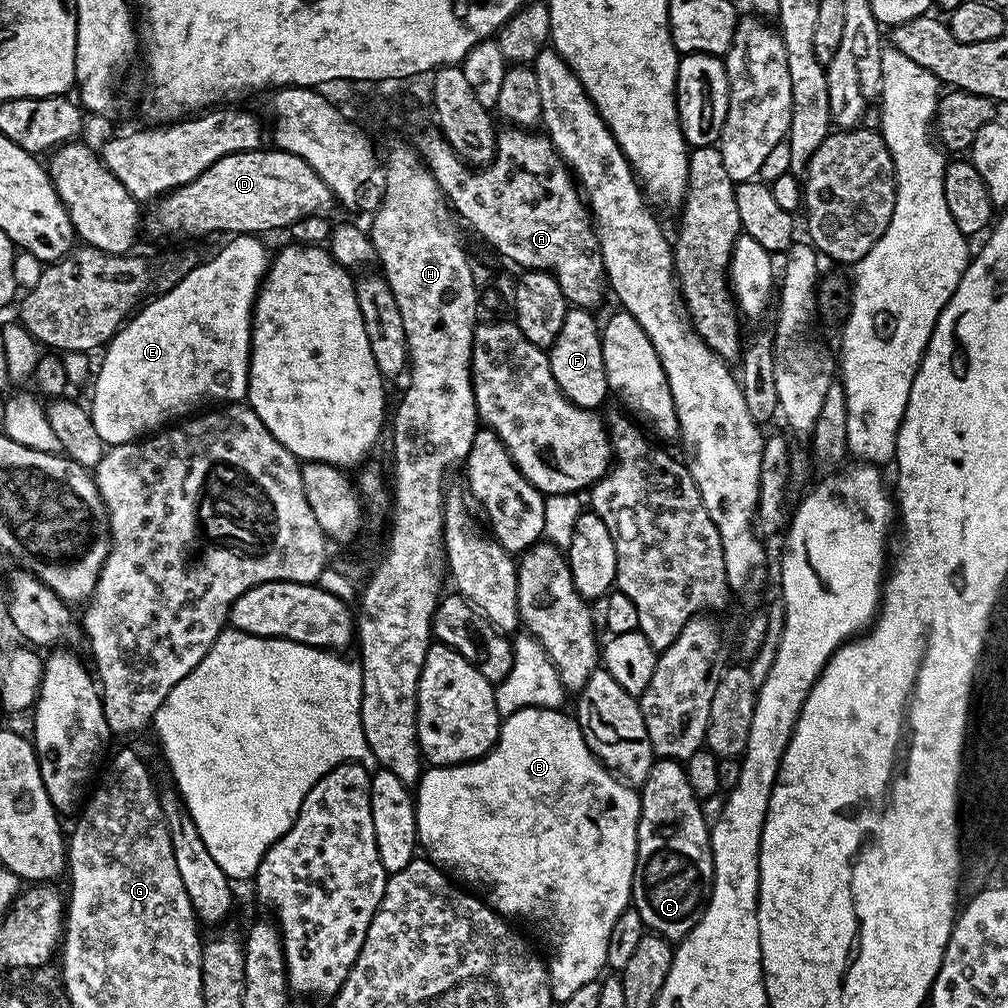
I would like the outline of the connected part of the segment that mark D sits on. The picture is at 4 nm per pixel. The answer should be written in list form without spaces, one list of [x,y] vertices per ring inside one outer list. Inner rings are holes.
[[[259,150],[232,153],[214,162],[209,169],[189,184],[182,185],[160,196],[151,205],[152,209],[142,216],[142,228],[154,239],[163,236],[208,236],[211,232],[227,234],[265,234],[275,228],[291,229],[294,222],[307,216],[331,213],[334,197],[326,182],[302,158],[279,150]]]

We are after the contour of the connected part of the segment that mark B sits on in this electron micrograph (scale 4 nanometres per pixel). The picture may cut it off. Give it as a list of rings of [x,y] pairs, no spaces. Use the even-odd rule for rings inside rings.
[[[526,707],[503,717],[496,744],[483,758],[471,760],[468,764],[451,764],[449,768],[429,767],[415,785],[414,799],[416,801],[416,838],[423,855],[437,868],[447,873],[453,881],[459,882],[461,885],[469,884],[469,886],[464,886],[471,889],[495,912],[500,913],[509,921],[521,920],[522,923],[529,924],[548,943],[549,953],[547,952],[546,963],[548,978],[552,985],[552,999],[556,1002],[563,1002],[570,998],[570,994],[575,994],[579,988],[586,986],[591,980],[597,979],[605,971],[608,962],[610,932],[614,930],[614,922],[618,922],[618,916],[630,906],[634,870],[636,869],[640,794],[635,787],[625,784],[622,780],[617,780],[601,764],[599,758],[590,750],[590,746],[586,746],[586,738],[582,734],[580,723],[569,713],[567,716],[566,713],[559,712],[556,708],[559,707]]]

